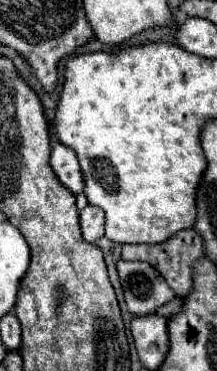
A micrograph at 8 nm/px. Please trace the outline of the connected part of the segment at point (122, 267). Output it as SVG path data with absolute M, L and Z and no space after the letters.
M119 260L117 272L125 292L127 308L133 316L153 314L159 306L175 296L175 292L167 286L157 268L147 262Z

